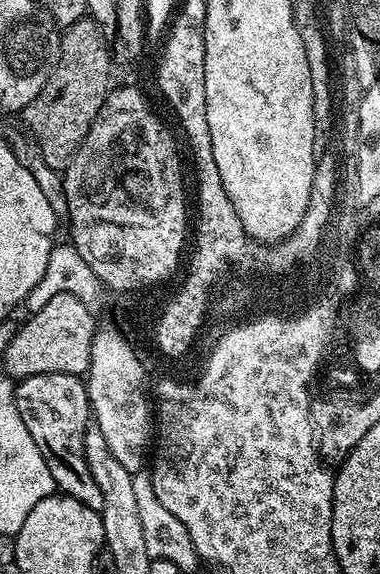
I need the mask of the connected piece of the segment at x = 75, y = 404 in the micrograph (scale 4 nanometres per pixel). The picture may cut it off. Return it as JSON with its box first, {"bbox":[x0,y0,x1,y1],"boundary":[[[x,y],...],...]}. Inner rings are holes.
{"bbox":[16,373,102,508],"boundary":[[[42,373],[31,375],[16,383],[16,404],[22,416],[22,425],[30,429],[38,453],[50,469],[57,488],[63,494],[82,501],[82,505],[99,508],[102,505],[102,489],[98,489],[84,456],[84,430],[90,425],[90,406],[85,380],[66,373]]]}

